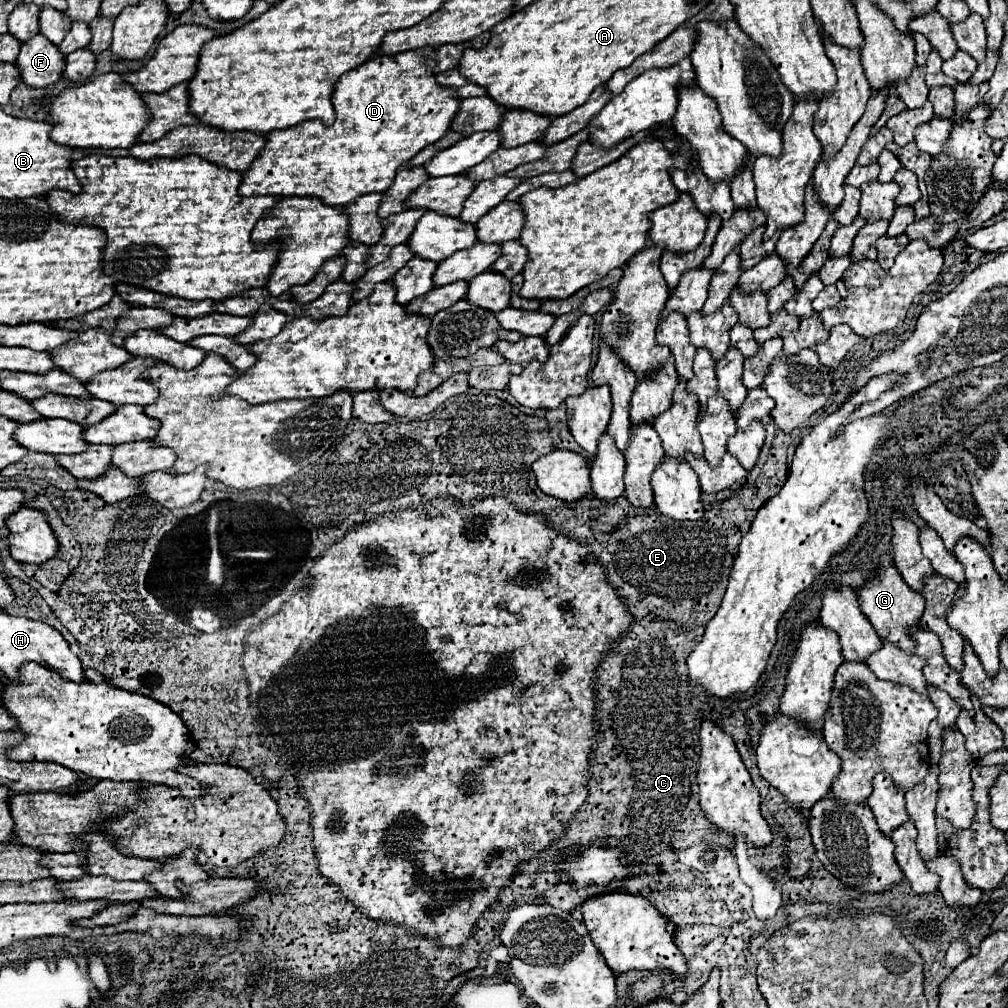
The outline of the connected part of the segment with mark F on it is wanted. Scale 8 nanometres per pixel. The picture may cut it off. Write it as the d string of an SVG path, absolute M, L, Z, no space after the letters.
M41 33L21 45L15 63L19 67L21 81L31 87L47 87L59 81L65 71L65 55L61 55L59 47Z

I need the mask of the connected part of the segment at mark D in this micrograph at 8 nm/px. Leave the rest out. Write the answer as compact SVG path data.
M417 49L417 51L405 51L405 53L397 53L397 57L371 57L369 61L365 61L361 67L345 73L339 77L335 91L333 91L333 109L335 109L335 123L331 127L325 127L323 121L305 121L293 129L285 129L285 131L271 131L265 135L265 147L261 149L261 153L255 157L255 161L249 165L249 169L243 173L243 183L239 185L239 195L241 197L251 197L251 195L273 195L273 197L319 197L325 205L331 207L343 207L351 201L355 201L361 195L367 193L385 193L385 189L389 189L389 185L393 183L393 177L397 173L397 169L407 163L409 159L413 159L423 147L439 141L447 129L451 127L451 121L459 109L459 101L451 97L449 89L441 89L435 81L433 81L433 69L435 65L435 49Z

